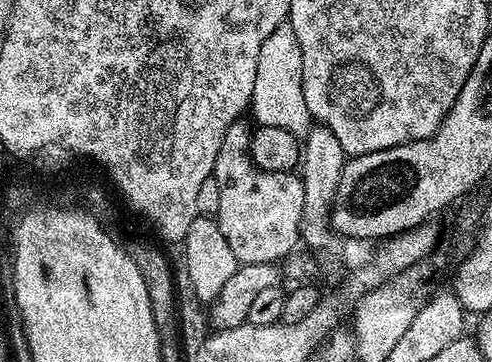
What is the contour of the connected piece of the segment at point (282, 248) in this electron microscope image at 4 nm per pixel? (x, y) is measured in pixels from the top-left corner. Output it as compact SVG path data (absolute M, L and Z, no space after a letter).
M239 119L228 127L220 155L216 155L214 178L220 187L220 207L216 220L232 255L239 265L281 262L300 245L300 219L304 211L304 183L297 172L273 173L254 165L250 158L250 134L245 120Z

